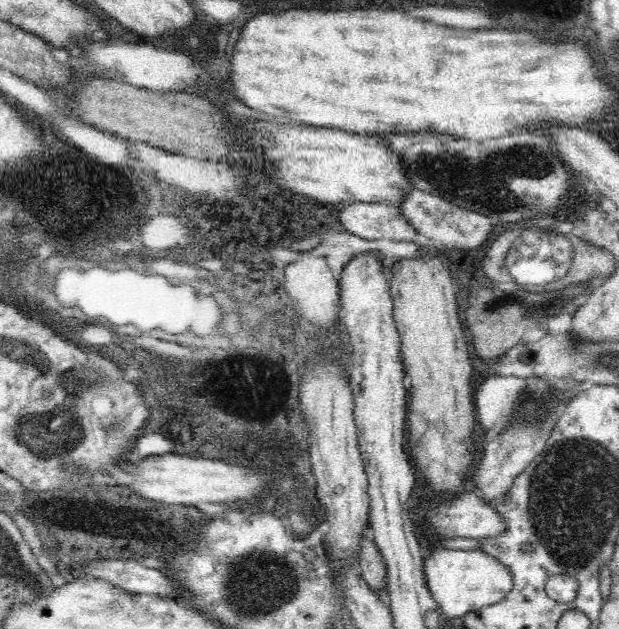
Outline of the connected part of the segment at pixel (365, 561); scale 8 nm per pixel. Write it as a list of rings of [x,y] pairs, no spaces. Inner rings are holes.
[[[361,538],[359,542],[360,552],[358,553],[358,566],[360,567],[363,579],[368,583],[371,591],[383,593],[387,589],[388,569],[382,553],[374,541]]]

